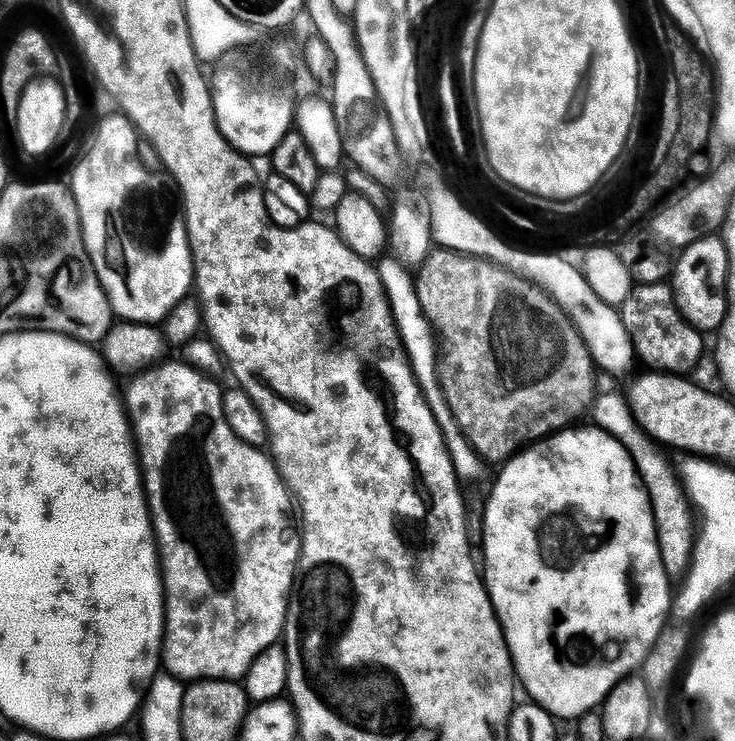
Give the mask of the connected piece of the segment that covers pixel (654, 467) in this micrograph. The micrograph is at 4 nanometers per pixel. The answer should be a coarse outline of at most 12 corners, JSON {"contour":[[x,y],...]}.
{"contour":[[627,411],[609,414],[652,500],[669,577],[689,569],[694,508],[677,473]]}

